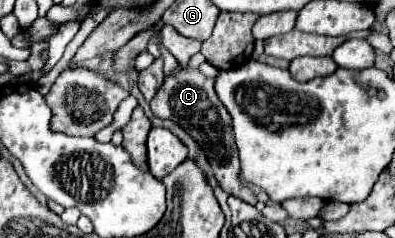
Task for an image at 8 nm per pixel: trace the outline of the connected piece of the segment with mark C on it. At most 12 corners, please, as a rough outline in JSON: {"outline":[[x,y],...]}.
{"outline":[[167,76],[151,110],[199,144],[227,194],[257,204],[237,178],[231,116],[213,78]]}

